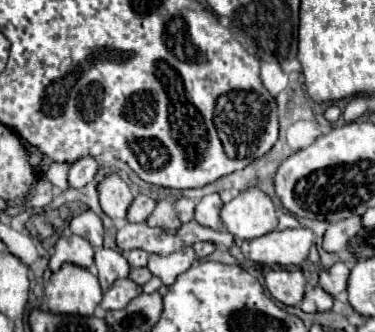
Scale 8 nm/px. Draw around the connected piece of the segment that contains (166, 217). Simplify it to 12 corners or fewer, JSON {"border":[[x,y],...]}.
{"border":[[160,200],[148,226],[172,232],[182,226],[168,200]]}

